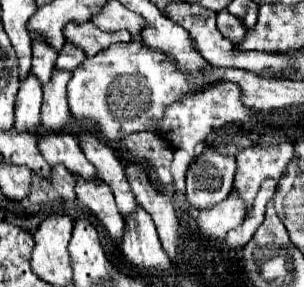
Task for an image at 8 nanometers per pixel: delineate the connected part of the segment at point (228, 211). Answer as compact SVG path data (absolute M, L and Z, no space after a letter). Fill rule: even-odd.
M231 192L231 196L227 196L227 200L201 210L197 224L205 236L223 240L229 230L237 228L243 222L245 212L247 210L243 208L243 200L239 200L239 196L235 196L235 192Z

